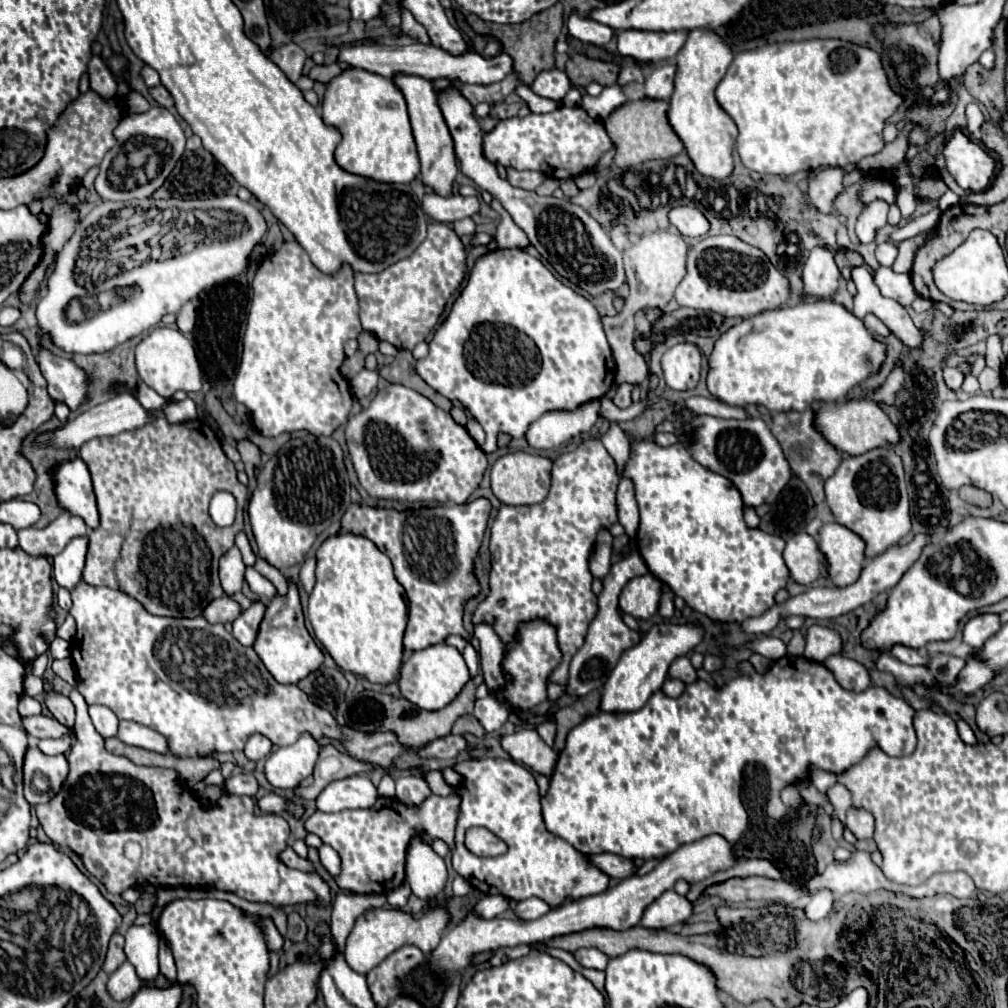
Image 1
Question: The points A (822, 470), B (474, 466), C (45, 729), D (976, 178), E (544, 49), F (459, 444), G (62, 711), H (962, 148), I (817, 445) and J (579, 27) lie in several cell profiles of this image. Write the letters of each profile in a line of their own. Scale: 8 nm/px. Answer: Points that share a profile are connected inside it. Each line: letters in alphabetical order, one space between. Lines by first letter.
A I
B F
C
D H
E
G
J

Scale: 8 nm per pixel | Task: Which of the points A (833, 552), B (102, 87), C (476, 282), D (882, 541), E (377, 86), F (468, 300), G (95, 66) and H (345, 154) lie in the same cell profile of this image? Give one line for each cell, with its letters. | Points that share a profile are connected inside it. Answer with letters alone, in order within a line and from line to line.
A
B G
C F
D
E H

